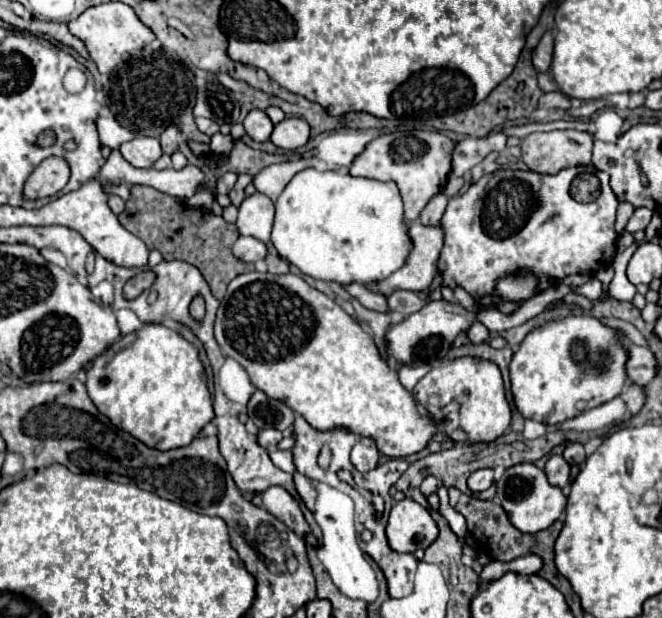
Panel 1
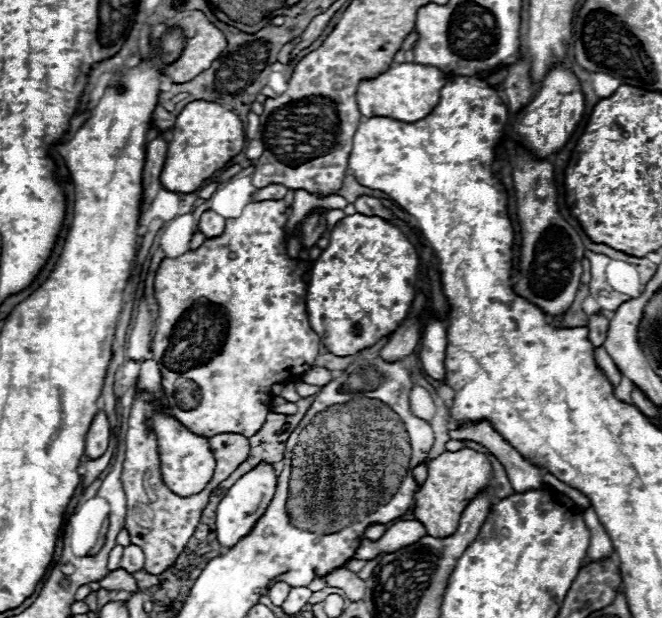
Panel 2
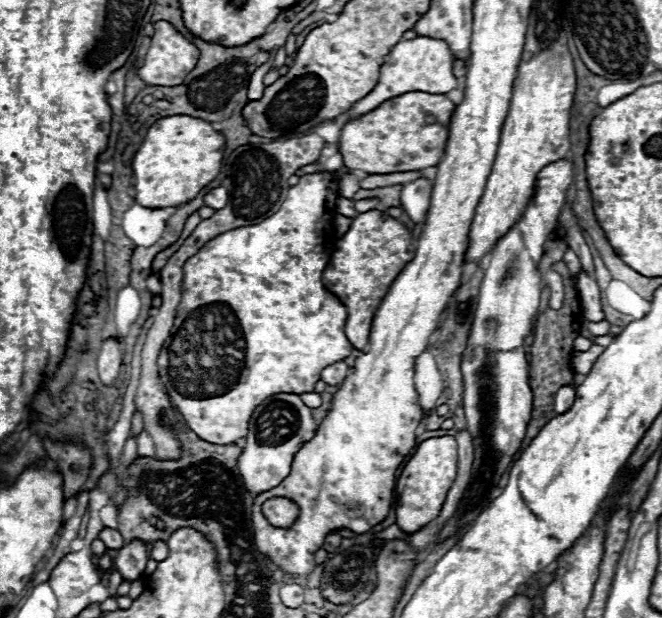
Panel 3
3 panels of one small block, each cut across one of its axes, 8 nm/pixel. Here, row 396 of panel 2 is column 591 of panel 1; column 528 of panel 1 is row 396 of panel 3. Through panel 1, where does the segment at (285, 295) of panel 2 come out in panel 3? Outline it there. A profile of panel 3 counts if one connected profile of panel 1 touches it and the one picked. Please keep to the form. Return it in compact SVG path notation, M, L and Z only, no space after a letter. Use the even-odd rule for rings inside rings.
M336 172L304 174L304 176L300 176L298 184L288 188L286 200L282 202L280 210L276 214L272 214L268 220L264 220L260 224L254 224L254 226L240 226L240 228L222 232L216 238L208 240L208 244L204 244L204 248L200 248L200 252L196 256L186 260L182 300L180 300L178 310L176 310L176 320L174 320L174 326L170 330L170 338L162 346L160 360L158 360L158 372L160 372L160 380L166 388L166 392L170 394L174 406L184 416L190 430L196 432L202 440L212 442L212 444L232 444L232 442L236 442L238 438L246 436L248 420L262 400L266 400L268 396L280 394L280 392L296 392L296 394L314 392L314 384L320 380L320 372L328 364L334 364L336 360L344 360L344 358L350 356L352 344L348 342L348 338L344 334L344 324L346 324L346 316L348 316L346 308L338 302L336 296L332 296L322 286L322 272L328 266L328 262L332 258L332 250L336 246L336 234L334 234L336 230L332 230L332 222L334 222L334 216L336 216L334 202L338 200L338 192L334 188L340 188L340 178L336 176Z

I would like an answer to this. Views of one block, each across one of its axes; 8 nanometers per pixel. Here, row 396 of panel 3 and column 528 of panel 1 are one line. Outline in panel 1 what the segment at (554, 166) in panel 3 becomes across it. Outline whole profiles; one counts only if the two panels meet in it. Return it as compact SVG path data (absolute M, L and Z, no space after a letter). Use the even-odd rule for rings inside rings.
M516 464L504 472L504 476L496 482L496 498L506 510L510 522L520 530L520 532L540 532L552 526L562 510L566 508L566 496L558 486L552 486L546 480L544 470L536 468L534 464Z

